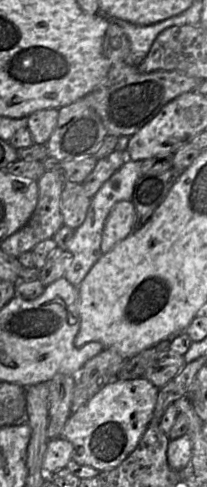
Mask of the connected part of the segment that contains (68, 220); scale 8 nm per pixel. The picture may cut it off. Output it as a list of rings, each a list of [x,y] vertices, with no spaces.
[[[65,183],[61,195],[61,213],[63,223],[77,229],[84,222],[91,198],[84,190],[82,183]]]

